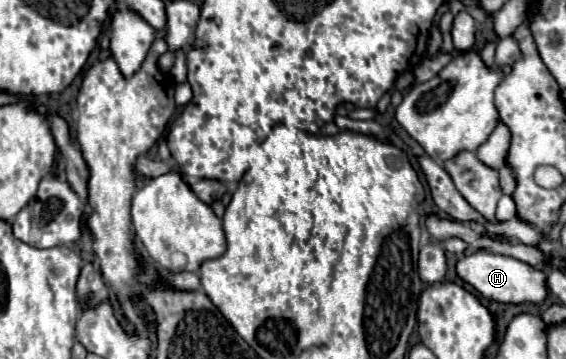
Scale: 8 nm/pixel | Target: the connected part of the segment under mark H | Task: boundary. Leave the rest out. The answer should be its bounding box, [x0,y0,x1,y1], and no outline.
[457,251,547,303]

